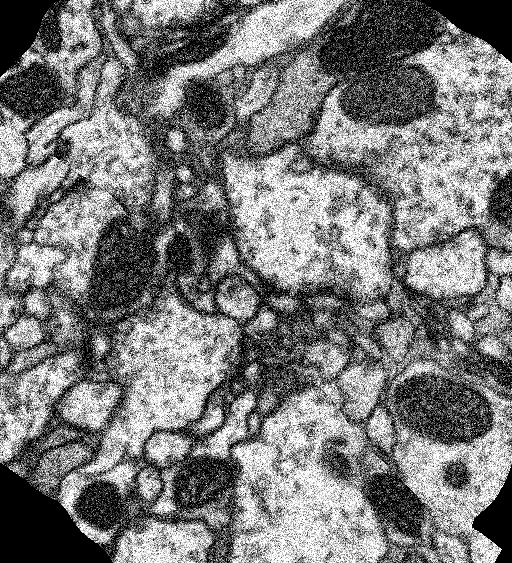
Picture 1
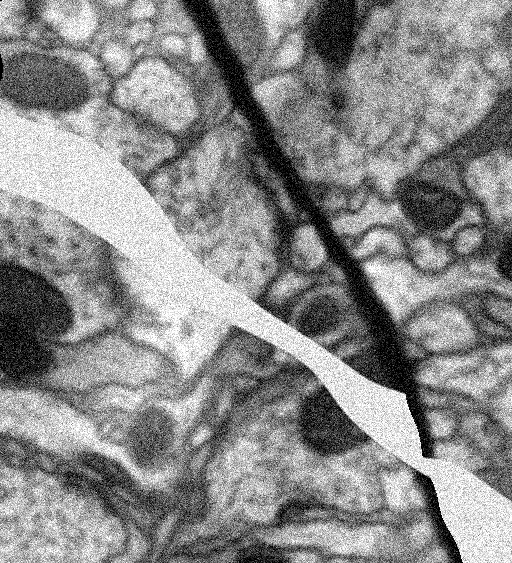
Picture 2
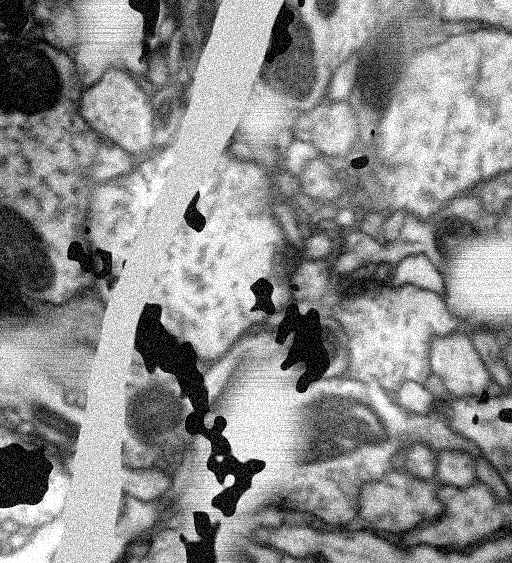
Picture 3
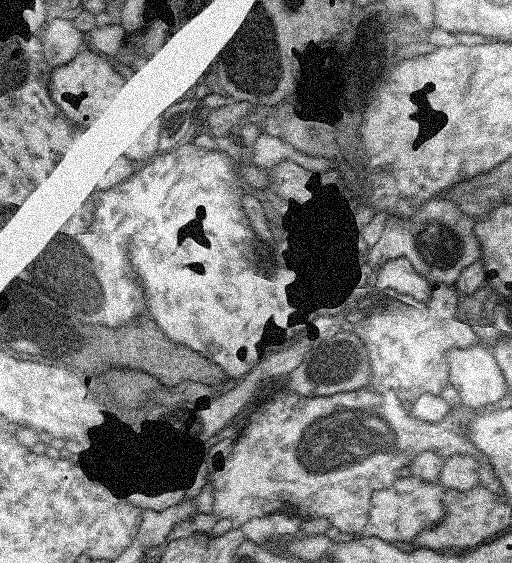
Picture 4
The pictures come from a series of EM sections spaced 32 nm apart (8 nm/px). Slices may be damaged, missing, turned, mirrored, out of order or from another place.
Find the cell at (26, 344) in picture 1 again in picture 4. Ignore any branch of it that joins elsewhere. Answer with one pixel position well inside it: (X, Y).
(459, 472)

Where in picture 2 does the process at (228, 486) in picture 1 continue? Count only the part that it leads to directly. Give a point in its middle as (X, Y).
(436, 203)

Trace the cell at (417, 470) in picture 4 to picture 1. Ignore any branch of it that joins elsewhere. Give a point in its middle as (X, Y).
(38, 306)

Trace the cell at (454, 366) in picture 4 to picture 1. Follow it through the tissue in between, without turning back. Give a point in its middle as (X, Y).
(88, 405)

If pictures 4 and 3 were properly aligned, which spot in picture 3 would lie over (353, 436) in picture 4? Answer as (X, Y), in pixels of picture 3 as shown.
(338, 425)

